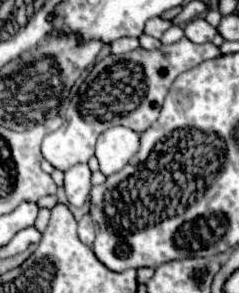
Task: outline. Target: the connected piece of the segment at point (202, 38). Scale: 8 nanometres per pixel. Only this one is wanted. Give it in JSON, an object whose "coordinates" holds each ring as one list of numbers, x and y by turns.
{"coordinates":[[196,17,196,19,192,19,192,21,186,23,184,35,186,35,192,43,208,43,208,41,214,39,216,29,214,29,204,17]]}

